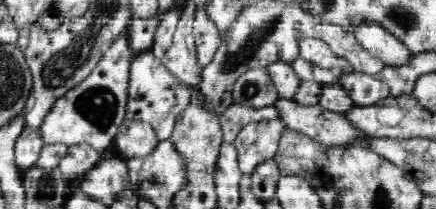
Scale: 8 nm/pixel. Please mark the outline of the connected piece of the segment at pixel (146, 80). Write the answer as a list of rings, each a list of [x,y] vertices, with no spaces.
[[[155,51],[133,58],[129,69],[129,88],[127,89],[127,112],[125,119],[143,121],[154,130],[159,141],[168,140],[177,117],[180,116],[182,112],[185,112],[186,107],[192,103],[193,89],[194,87],[192,85],[186,85],[186,83],[182,85],[182,83],[178,83],[174,77],[160,65],[158,55]]]

